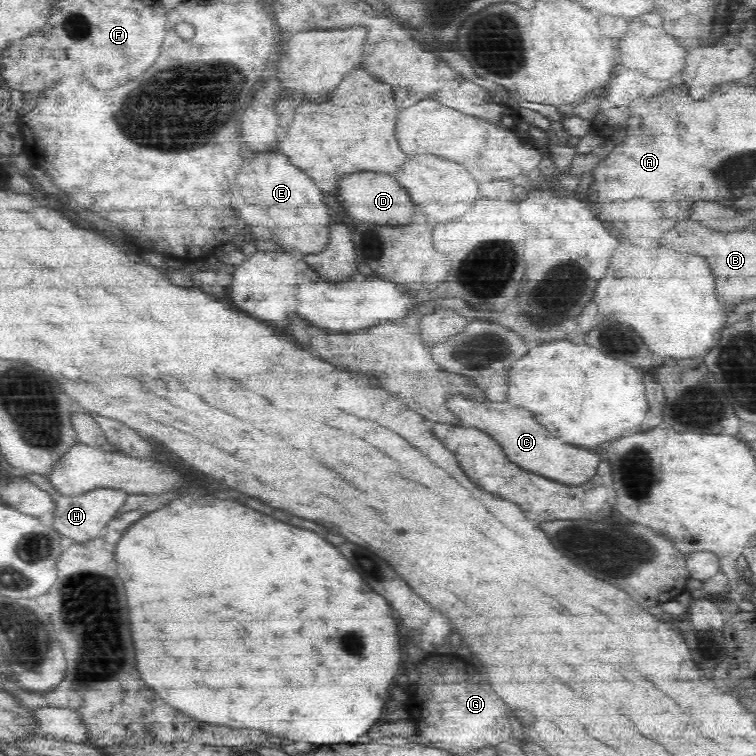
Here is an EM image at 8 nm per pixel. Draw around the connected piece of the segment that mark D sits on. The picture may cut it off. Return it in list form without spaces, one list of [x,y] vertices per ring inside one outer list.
[[[348,172],[338,180],[338,200],[348,212],[345,216],[356,218],[360,222],[376,222],[378,224],[406,224],[408,216],[414,212],[414,204],[410,202],[404,188],[384,172]]]

